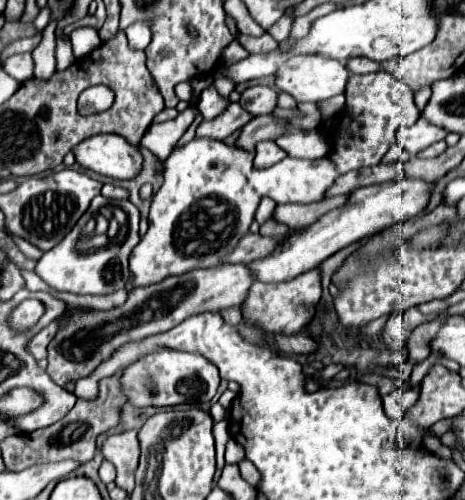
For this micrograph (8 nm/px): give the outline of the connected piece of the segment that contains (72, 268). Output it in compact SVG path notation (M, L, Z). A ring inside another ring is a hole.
M97 195L91 201L91 207L87 209L87 213L79 219L79 223L71 229L71 233L59 243L55 245L51 251L47 251L39 261L37 261L37 275L49 283L51 287L59 289L59 291L71 291L71 293L111 293L115 289L125 287L127 279L129 279L129 255L133 251L133 247L139 243L139 209L127 201L127 199L105 199L101 195ZM103 207L107 209L115 209L119 207L125 215L127 215L127 225L129 231L125 235L125 241L121 245L109 245L105 249L95 249L91 253L79 253L77 251L77 241L81 237L83 227L87 225L87 221L91 217L95 217Z

